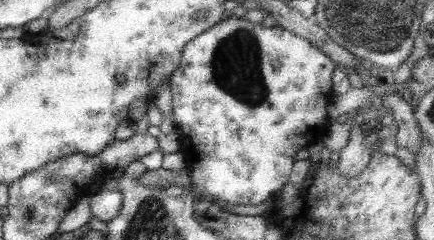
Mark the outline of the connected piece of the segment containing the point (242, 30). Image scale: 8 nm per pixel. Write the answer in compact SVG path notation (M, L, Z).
M229 17L220 20L216 25L211 25L206 31L199 33L190 39L183 47L179 64L168 77L171 91L171 117L173 118L179 136L179 152L186 159L188 175L192 177L192 183L196 186L194 191L206 193L205 198L216 197L220 203L224 201L228 206L258 205L274 195L287 183L288 174L292 163L297 156L303 154L306 145L323 141L332 122L327 116L327 107L334 98L331 91L331 75L336 64L326 57L317 47L309 41L298 37L289 31L276 26L264 27L241 18Z

